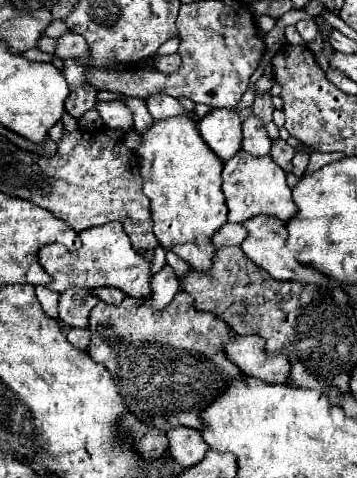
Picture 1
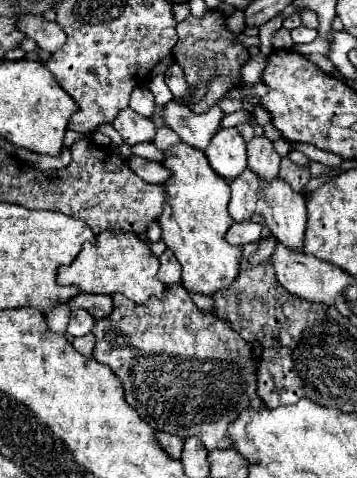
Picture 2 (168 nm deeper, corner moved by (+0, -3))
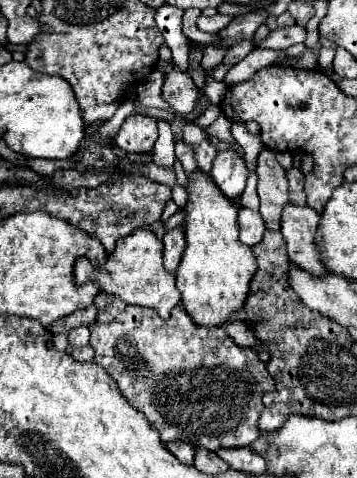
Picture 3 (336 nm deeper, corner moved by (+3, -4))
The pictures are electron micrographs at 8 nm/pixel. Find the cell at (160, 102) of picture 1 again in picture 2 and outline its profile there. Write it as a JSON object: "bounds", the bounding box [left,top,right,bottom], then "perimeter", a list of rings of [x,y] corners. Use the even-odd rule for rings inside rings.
{"bounds":[162,100,224,150],"perimeter":[[[170,100],[162,108],[164,124],[198,150],[204,150],[204,146],[208,146],[212,134],[216,134],[216,130],[220,128],[222,116],[224,112],[218,106],[212,106],[212,110],[208,110],[206,114],[194,114],[178,100]]]}

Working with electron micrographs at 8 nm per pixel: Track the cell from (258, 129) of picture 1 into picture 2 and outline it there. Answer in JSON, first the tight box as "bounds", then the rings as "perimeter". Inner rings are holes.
{"bounds":[248,136,280,180],"perimeter":[[[254,136],[248,142],[248,168],[266,180],[278,176],[280,154],[274,150],[272,142],[266,136]]]}

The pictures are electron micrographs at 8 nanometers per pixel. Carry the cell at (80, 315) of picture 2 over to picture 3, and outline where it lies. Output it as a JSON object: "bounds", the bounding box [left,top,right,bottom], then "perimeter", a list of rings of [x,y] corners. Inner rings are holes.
{"bounds":[69,327,89,347],"perimeter":[[[79,327],[77,331],[69,333],[69,345],[71,347],[83,347],[89,343],[89,329],[87,327]]]}

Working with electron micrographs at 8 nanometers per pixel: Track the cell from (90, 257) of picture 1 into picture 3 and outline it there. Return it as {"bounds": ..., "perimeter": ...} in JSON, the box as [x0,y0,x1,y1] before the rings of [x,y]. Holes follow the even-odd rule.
{"bounds":[75,229,181,319],"perimeter":[[[149,229],[133,231],[125,239],[117,241],[113,255],[107,257],[107,263],[99,269],[89,259],[79,259],[75,263],[75,279],[83,283],[87,279],[97,279],[105,293],[113,293],[127,303],[155,309],[163,319],[169,319],[171,309],[181,303],[181,293],[175,287],[175,273],[169,273],[163,267],[163,241]]]}

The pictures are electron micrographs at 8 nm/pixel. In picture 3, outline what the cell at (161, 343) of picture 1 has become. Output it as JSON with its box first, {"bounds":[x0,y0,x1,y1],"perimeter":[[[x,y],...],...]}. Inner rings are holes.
{"bounds":[89,292,275,451],"perimeter":[[[100,292],[95,300],[97,319],[89,325],[95,363],[101,365],[117,383],[121,395],[159,431],[161,441],[185,441],[195,447],[217,451],[221,447],[247,447],[259,437],[257,421],[263,411],[261,397],[273,391],[275,381],[267,365],[253,349],[243,349],[221,329],[197,327],[187,311],[177,305],[169,319],[161,319],[157,311],[129,305],[121,299]]]}

